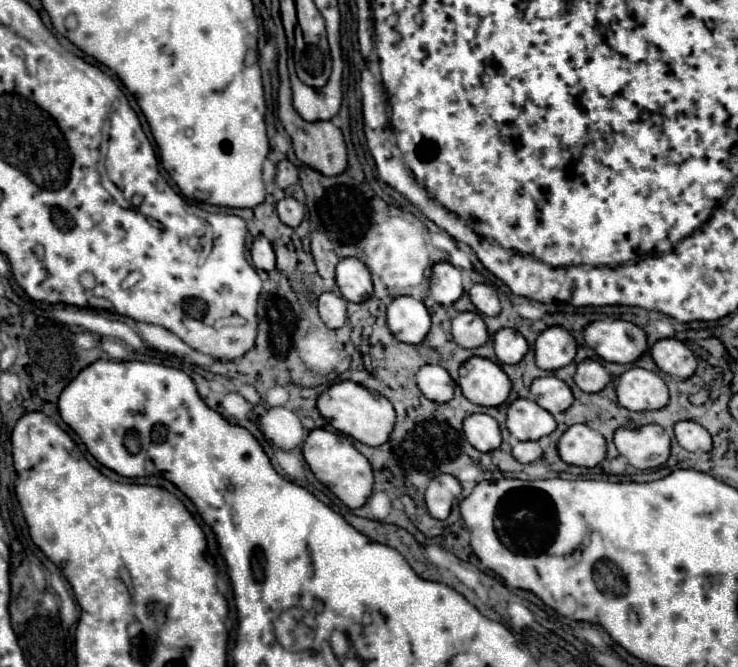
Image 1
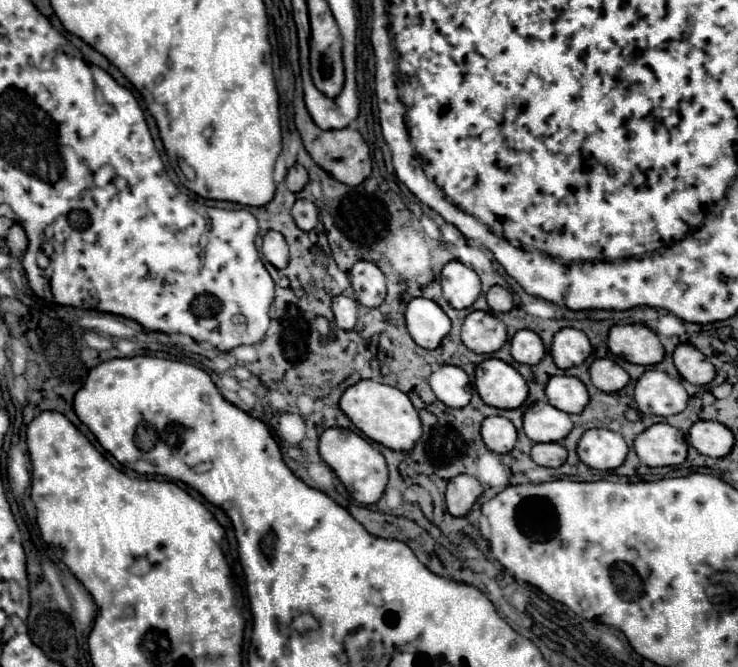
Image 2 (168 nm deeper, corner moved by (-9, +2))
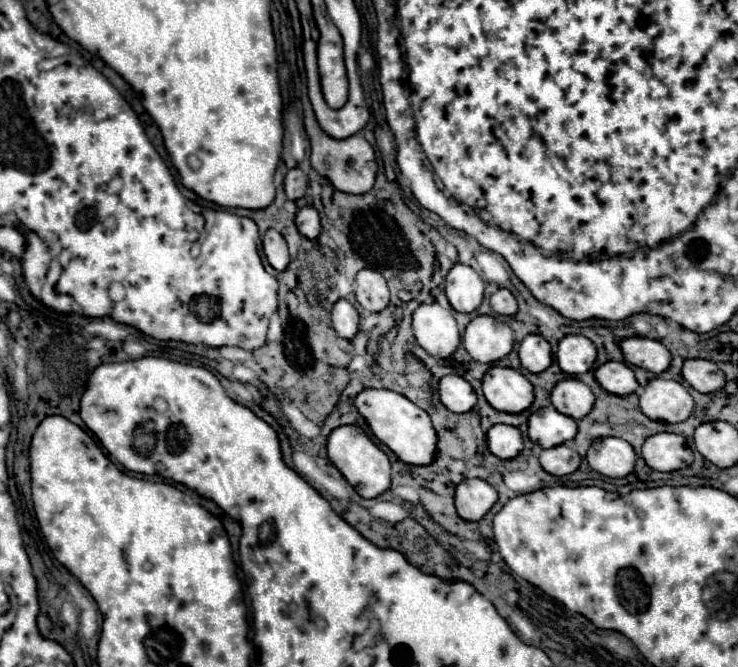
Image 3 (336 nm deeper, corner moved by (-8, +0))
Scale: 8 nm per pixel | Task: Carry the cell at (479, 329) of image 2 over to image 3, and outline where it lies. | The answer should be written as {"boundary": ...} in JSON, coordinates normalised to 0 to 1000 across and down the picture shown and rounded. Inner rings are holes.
{"boundary":[[[648,472],[634,484],[626,511],[640,538],[669,544],[694,526],[696,499],[686,484],[664,472]]]}

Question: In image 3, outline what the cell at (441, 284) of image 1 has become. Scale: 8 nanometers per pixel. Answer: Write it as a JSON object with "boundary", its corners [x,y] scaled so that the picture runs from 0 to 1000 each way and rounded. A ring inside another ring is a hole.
{"boundary":[[[618,394],[604,415],[604,445],[623,469],[640,469],[656,448],[656,421],[637,400]]]}

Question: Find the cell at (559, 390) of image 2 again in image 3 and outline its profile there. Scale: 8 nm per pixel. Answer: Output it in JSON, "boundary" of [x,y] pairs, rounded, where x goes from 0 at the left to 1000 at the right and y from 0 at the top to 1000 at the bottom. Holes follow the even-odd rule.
{"boundary":[[[780,565],[764,568],[759,571],[751,586],[748,586],[748,607],[775,625],[775,628],[789,628],[799,619],[802,607],[805,607],[805,589],[799,586],[799,580],[794,574],[789,574]]]}

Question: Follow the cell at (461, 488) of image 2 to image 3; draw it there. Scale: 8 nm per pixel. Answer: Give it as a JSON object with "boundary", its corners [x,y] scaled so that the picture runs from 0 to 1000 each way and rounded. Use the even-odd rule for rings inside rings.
{"boundary":[[[631,718],[618,730],[618,766],[631,781],[650,781],[675,751],[675,736],[656,718]]]}

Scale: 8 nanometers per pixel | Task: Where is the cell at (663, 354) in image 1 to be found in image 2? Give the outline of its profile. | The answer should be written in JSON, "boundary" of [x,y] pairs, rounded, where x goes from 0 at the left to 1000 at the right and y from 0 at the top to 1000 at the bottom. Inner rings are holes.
{"boundary":[[[923,514],[915,520],[912,544],[923,559],[923,565],[939,577],[955,577],[969,565],[969,553],[963,541],[934,514]]]}

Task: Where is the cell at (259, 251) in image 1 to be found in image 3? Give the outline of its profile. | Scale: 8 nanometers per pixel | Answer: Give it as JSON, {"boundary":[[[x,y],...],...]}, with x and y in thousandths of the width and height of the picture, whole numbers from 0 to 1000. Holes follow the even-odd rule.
{"boundary":[[[363,343],[355,361],[358,370],[358,382],[363,388],[363,394],[374,403],[374,406],[385,406],[393,394],[393,382],[390,382],[390,367],[385,361],[385,355],[374,346],[374,343]]]}

